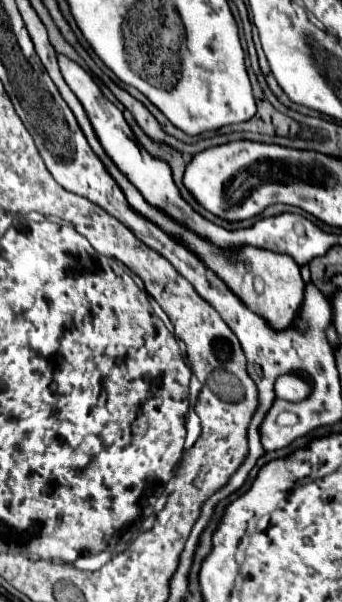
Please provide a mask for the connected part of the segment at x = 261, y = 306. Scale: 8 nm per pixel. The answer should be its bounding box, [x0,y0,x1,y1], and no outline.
[219,247,305,331]

